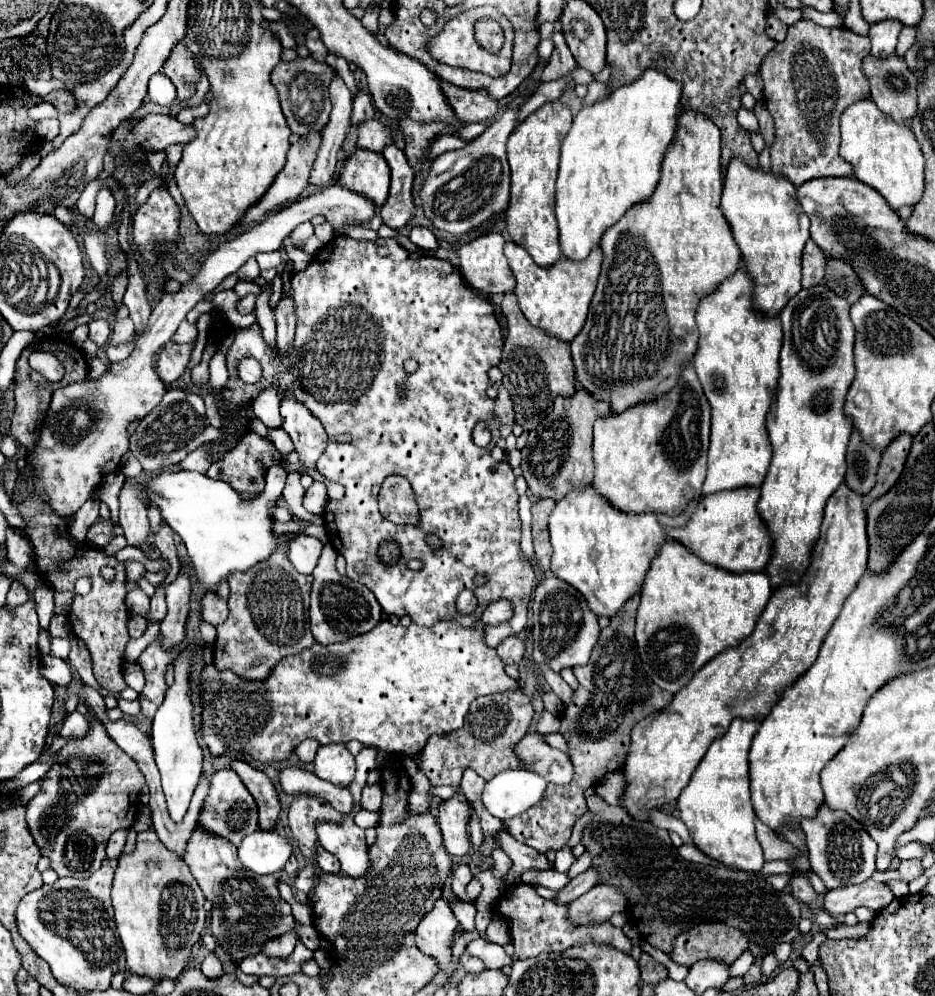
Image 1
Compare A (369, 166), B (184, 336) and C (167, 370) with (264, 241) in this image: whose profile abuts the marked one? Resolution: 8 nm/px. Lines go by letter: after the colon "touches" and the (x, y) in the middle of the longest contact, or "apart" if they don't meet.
A: touches (358, 193)
B: touches (177, 328)
C: touches (155, 367)

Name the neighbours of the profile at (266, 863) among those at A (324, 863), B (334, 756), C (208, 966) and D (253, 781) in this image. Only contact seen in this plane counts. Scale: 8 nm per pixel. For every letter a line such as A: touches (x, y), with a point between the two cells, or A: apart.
A: apart
B: apart
C: apart
D: touches (265, 830)

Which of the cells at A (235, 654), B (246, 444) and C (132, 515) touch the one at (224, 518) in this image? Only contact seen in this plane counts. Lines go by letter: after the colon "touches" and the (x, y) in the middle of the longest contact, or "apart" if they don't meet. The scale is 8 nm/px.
A: touches (256, 563)
B: touches (224, 482)
C: touches (143, 493)

